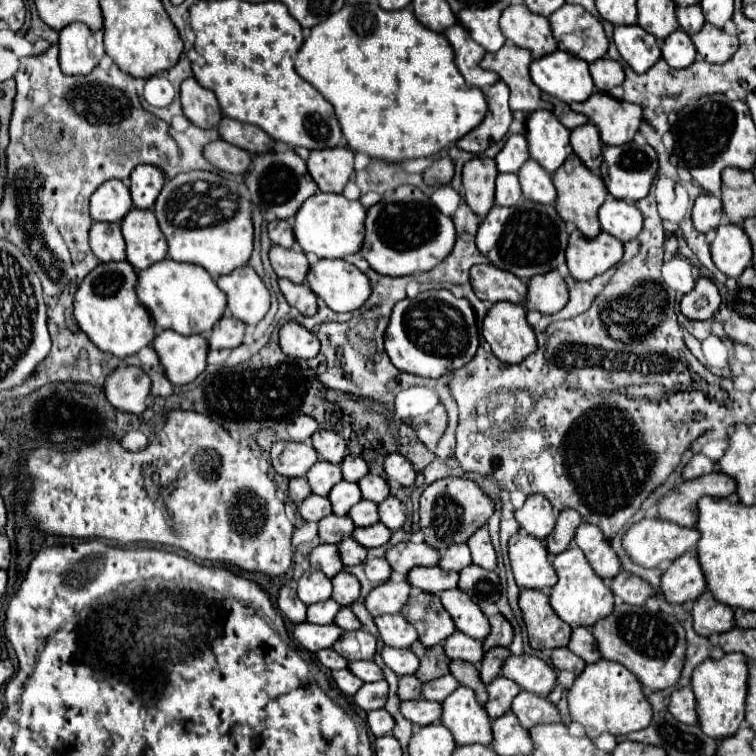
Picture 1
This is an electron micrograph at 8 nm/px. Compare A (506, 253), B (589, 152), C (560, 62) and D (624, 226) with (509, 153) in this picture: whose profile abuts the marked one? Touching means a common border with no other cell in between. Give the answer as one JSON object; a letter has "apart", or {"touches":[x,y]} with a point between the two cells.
{"A":"apart","B":"apart","C":"apart","D":"apart"}

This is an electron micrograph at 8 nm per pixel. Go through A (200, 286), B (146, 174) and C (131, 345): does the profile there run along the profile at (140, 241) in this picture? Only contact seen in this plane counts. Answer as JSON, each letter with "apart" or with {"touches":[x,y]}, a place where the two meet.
{"A":{"touches":[151,264]},"B":{"touches":[141,208]},"C":{"touches":[131,264]}}

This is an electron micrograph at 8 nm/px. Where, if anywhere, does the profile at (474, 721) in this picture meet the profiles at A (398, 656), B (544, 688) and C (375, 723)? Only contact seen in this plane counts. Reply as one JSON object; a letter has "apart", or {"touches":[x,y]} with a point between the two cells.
{"A":"apart","B":"apart","C":"apart"}

